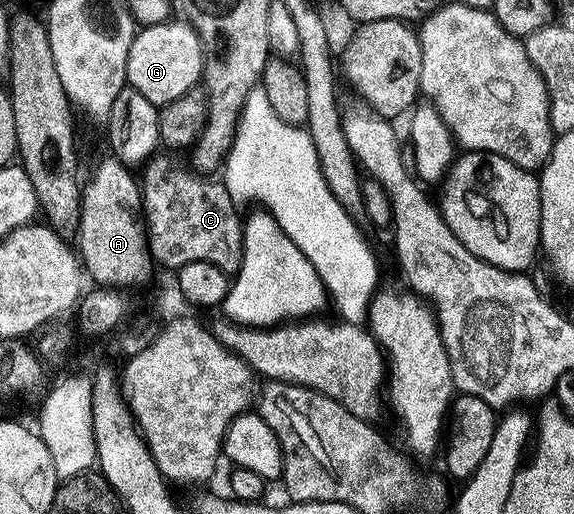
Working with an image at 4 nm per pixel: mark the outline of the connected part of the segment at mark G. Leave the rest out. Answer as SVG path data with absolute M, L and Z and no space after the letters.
M167 21L155 27L142 27L132 45L132 53L128 53L128 87L146 97L152 105L159 109L167 107L172 101L180 101L203 82L206 73L207 52L202 46L202 39L195 33L189 22L174 23Z

